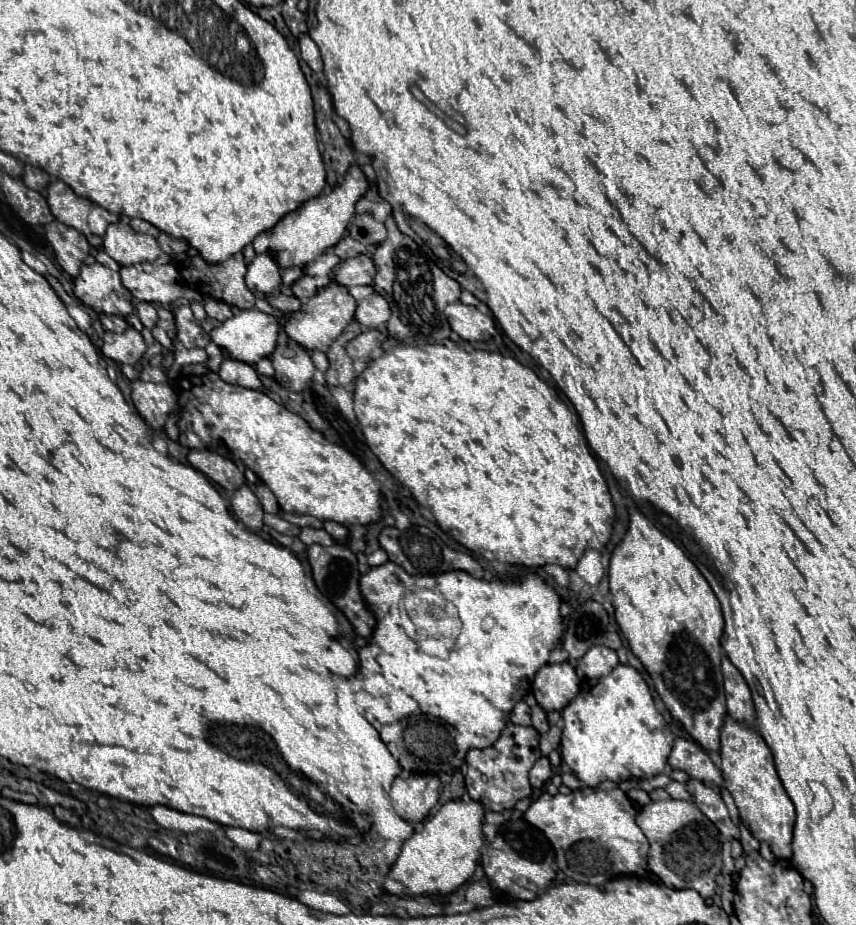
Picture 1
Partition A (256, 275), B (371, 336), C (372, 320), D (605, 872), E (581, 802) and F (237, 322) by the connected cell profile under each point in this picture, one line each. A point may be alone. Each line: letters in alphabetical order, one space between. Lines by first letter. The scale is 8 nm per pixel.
A
B
C
D E
F

